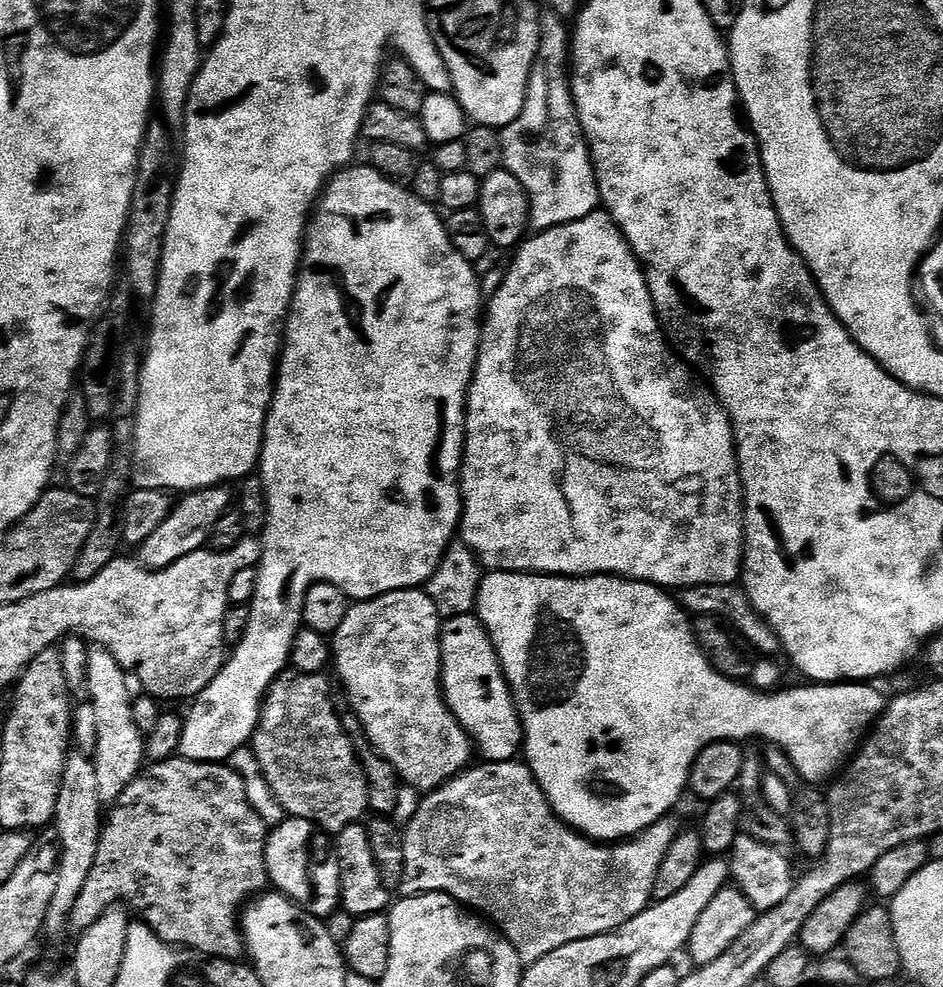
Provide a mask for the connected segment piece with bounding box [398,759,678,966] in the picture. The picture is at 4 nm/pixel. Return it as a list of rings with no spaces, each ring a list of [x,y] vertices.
[[[514,759],[503,760],[497,764],[491,762],[480,762],[480,765],[478,764],[461,772],[453,780],[448,780],[441,788],[436,788],[427,793],[421,799],[414,818],[410,818],[410,822],[403,825],[404,873],[398,889],[401,897],[421,896],[431,892],[446,893],[447,896],[454,898],[473,913],[483,914],[487,917],[499,929],[505,939],[512,944],[524,966],[546,958],[546,954],[550,954],[570,942],[578,942],[582,938],[594,938],[598,934],[612,932],[618,926],[630,922],[630,918],[642,914],[642,910],[653,903],[652,891],[654,890],[654,878],[658,875],[658,866],[662,866],[662,858],[666,858],[666,850],[670,850],[670,842],[674,842],[678,831],[678,825],[672,821],[672,818],[654,822],[654,826],[650,826],[645,832],[638,833],[631,840],[597,842],[588,839],[586,836],[581,836],[579,832],[568,827],[557,816],[556,812],[549,806],[548,799],[544,797],[544,791],[538,786],[534,774],[528,769],[527,763]]]

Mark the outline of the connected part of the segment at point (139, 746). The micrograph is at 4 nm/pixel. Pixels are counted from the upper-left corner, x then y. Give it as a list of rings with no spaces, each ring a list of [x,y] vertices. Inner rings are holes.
[[[99,646],[89,647],[84,683],[88,690],[87,699],[94,706],[94,719],[98,722],[98,746],[94,757],[98,798],[101,805],[111,806],[145,767],[146,736],[134,726],[133,698],[126,692],[126,673],[114,654]]]

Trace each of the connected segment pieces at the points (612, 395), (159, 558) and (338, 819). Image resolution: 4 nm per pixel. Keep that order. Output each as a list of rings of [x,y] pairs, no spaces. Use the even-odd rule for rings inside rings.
[[[603,210],[594,211],[586,218],[578,218],[578,222],[546,228],[532,235],[515,249],[516,257],[513,258],[500,289],[493,294],[489,304],[487,301],[486,315],[480,328],[480,349],[476,355],[476,369],[472,375],[472,384],[468,387],[468,402],[464,410],[464,458],[458,477],[462,501],[458,532],[462,537],[462,543],[480,559],[485,569],[494,572],[530,572],[546,576],[623,576],[626,580],[641,580],[643,584],[654,584],[665,590],[673,590],[672,588],[683,590],[703,584],[736,584],[742,576],[744,558],[744,487],[740,485],[740,467],[736,461],[736,442],[732,439],[732,424],[728,421],[728,413],[720,407],[715,395],[703,383],[700,385],[692,381],[693,369],[670,347],[664,330],[660,327],[660,319],[656,317],[656,307],[650,298],[644,269],[632,252],[632,247],[625,242],[620,228],[612,217]]]
[[[224,486],[215,488],[199,488],[196,492],[187,493],[183,497],[184,500],[173,507],[171,514],[166,518],[166,522],[162,522],[162,526],[158,526],[158,530],[154,530],[154,534],[150,534],[150,538],[146,538],[144,543],[139,545],[138,559],[146,568],[165,568],[174,562],[178,562],[178,558],[186,558],[186,554],[201,551],[209,543],[212,535],[212,528],[218,522],[218,518],[222,518],[224,512],[229,511],[234,496],[228,493],[229,489]]]
[[[291,670],[281,672],[264,695],[260,721],[252,735],[250,747],[277,805],[281,809],[284,807],[289,817],[309,820],[317,829],[335,834],[346,830],[346,826],[361,823],[365,819],[364,812],[369,811],[368,783],[354,746],[343,730],[341,713],[336,713],[332,688],[326,677],[324,674],[302,674]]]

